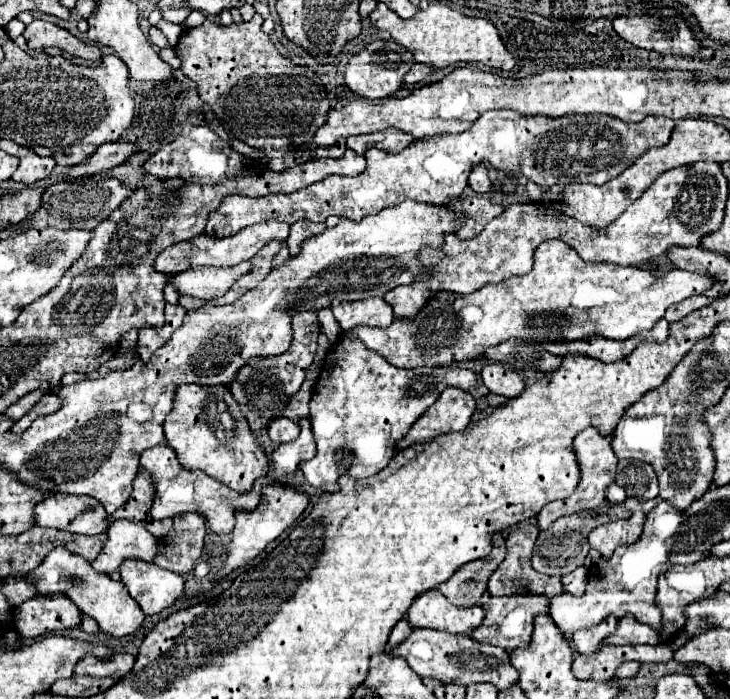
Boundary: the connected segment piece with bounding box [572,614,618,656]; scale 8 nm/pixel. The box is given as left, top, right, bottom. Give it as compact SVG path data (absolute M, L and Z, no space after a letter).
M610 614L610 616L606 616L598 626L586 628L586 630L578 630L578 632L572 636L576 650L578 650L580 654L586 654L586 656L594 654L594 652L598 650L598 644L600 644L606 636L610 636L610 634L614 632L616 622L618 622L618 618L616 618L614 614Z

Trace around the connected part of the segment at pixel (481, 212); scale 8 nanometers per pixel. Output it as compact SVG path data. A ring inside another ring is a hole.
M472 196L472 198L456 200L456 204L446 204L446 208L452 208L454 212L464 212L466 222L462 224L462 228L458 232L458 236L464 238L464 240L480 234L480 230L484 230L484 226L492 218L496 218L504 212L502 204L494 204L486 196Z

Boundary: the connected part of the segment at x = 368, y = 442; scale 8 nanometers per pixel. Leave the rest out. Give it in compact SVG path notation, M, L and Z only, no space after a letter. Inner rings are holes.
M348 334L336 344L332 344L332 348L326 354L320 378L316 382L316 390L310 400L310 420L318 444L318 454L312 460L302 462L300 470L304 472L310 486L320 488L324 492L336 492L338 478L344 474L352 478L370 478L388 466L388 462L396 454L396 442L404 438L408 428L436 402L436 398L446 388L454 386L460 390L470 390L474 384L476 376L472 370L466 368L394 368L384 356L380 356L374 350L368 350L356 336Z

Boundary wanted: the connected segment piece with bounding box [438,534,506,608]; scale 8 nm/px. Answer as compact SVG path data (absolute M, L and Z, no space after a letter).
M496 534L492 540L494 540L492 552L486 558L464 564L454 572L454 576L450 576L448 582L444 582L438 588L448 598L450 604L464 608L480 604L480 596L488 590L488 578L506 556L504 538Z

